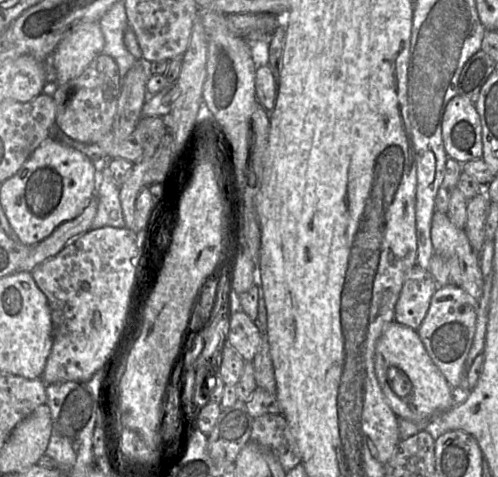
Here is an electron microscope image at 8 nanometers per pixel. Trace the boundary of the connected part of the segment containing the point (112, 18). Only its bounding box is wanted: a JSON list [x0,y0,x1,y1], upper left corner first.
[99,1,138,81]

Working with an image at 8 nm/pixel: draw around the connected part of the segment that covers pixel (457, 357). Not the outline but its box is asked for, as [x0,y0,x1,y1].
[418,284,478,399]

